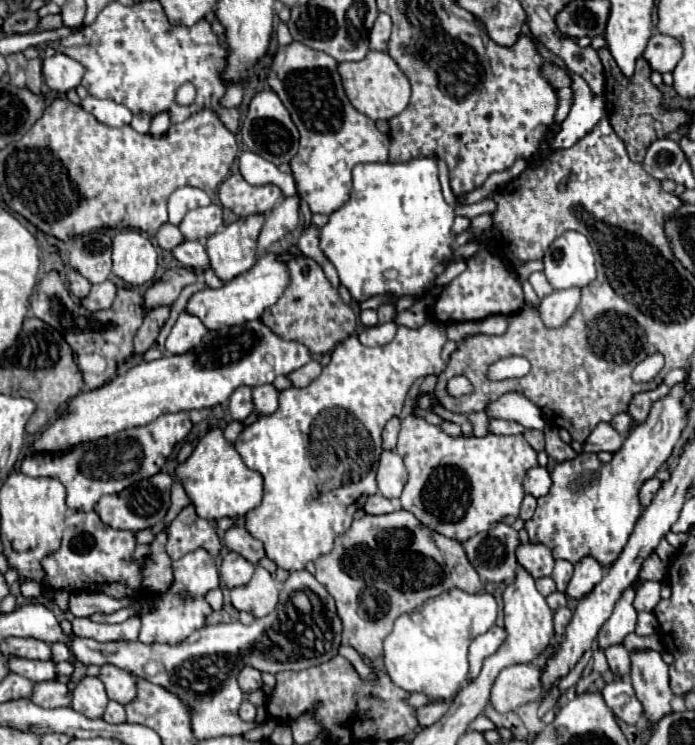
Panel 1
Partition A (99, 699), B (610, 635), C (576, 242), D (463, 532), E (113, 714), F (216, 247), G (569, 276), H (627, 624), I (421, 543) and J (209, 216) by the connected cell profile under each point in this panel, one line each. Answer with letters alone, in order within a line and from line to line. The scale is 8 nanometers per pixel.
A
B H
C G
D
E
F
I
J

